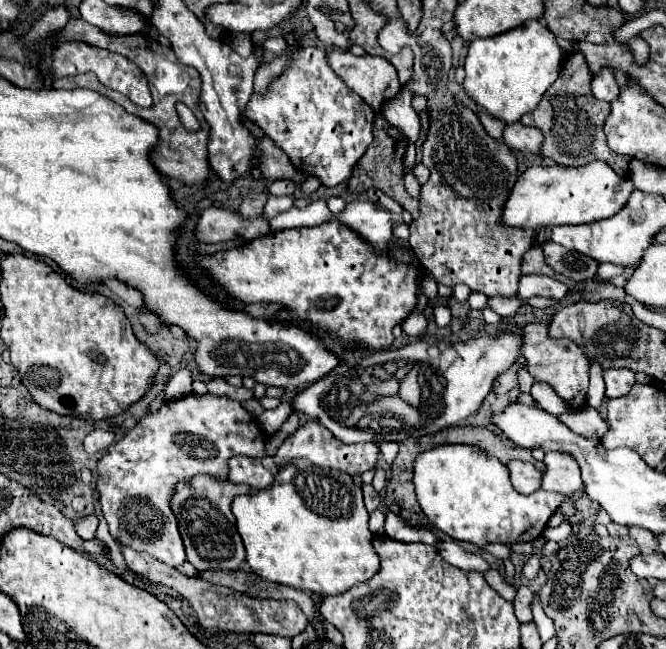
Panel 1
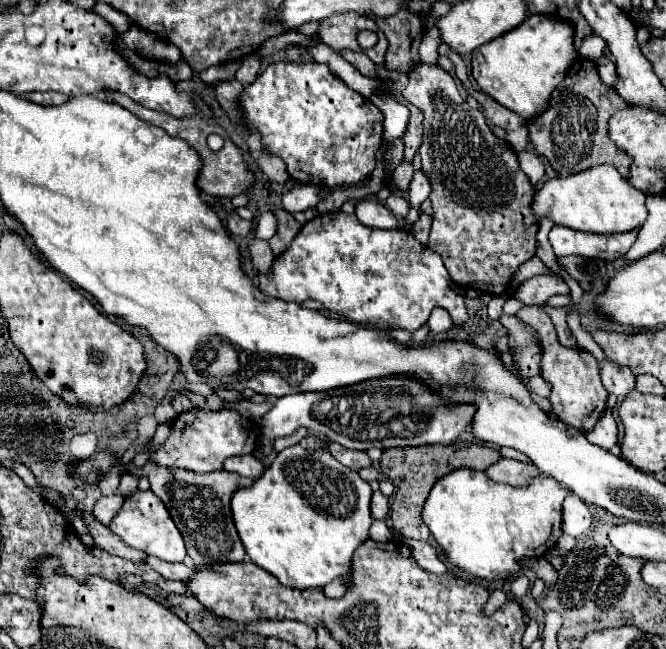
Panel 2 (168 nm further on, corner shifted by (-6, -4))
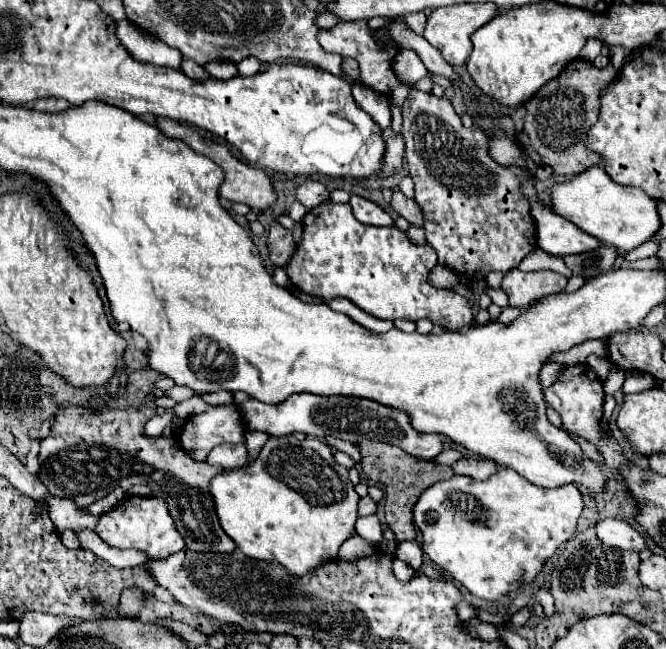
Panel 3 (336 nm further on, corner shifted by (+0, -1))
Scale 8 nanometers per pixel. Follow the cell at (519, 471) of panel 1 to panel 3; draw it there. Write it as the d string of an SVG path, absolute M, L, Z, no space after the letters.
M470 456L470 458L462 458L462 460L454 462L452 470L454 470L454 474L470 476L474 480L486 480L498 470L498 466L494 462L490 462L490 460L484 460L484 458L478 458L478 456Z

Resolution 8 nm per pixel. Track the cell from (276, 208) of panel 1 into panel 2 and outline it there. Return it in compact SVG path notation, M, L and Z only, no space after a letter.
M298 185L282 195L282 209L286 209L288 213L298 213L316 207L318 201L320 199L316 185Z

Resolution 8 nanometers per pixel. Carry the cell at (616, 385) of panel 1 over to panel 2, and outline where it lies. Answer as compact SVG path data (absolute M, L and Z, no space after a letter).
M612 361L600 363L600 375L602 375L602 383L604 383L606 391L616 397L626 397L636 387L634 385L636 375L630 373L628 367L616 365Z

